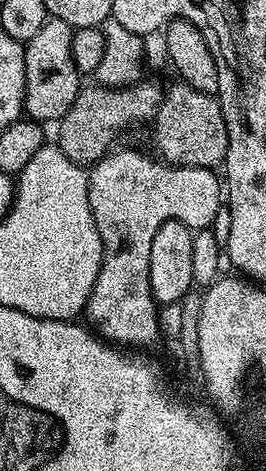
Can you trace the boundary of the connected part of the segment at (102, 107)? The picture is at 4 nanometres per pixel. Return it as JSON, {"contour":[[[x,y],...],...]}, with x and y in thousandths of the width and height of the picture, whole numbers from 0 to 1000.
{"contour":[[[508,176],[481,185],[353,185],[308,185],[282,217],[267,217],[267,234],[252,234],[244,248],[211,265],[214,312],[267,335],[267,344],[308,352],[346,352],[387,338],[429,312],[425,295],[496,263],[571,257],[605,229],[590,212],[620,212],[620,187],[590,195],[590,187],[519,187]]]}

